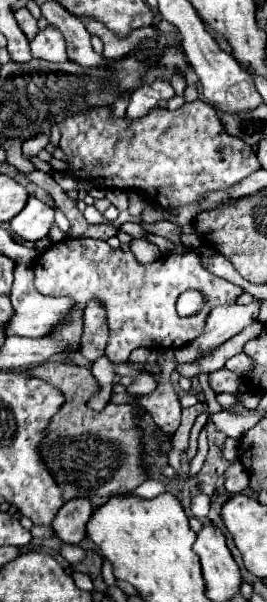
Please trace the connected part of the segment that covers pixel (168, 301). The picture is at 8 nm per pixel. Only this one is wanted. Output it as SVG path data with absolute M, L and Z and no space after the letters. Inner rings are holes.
M66 238L42 252L34 264L34 288L44 296L66 296L74 300L72 312L66 320L56 324L48 334L58 342L66 342L66 350L60 354L64 364L72 364L72 356L78 352L78 342L82 338L82 312L90 300L98 300L106 310L110 326L106 356L114 362L126 362L130 352L140 346L176 350L192 342L192 338L198 338L206 326L206 316L212 306L234 304L244 292L240 286L214 276L202 264L202 254L196 250L164 254L152 264L140 264L130 250L124 252L94 238ZM188 288L202 290L206 294L206 306L192 318L180 318L174 304Z

